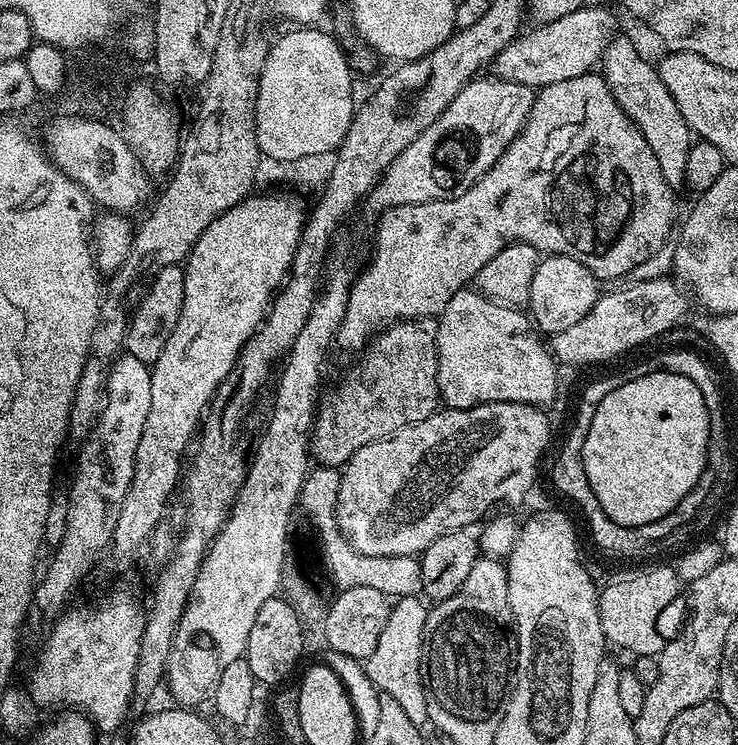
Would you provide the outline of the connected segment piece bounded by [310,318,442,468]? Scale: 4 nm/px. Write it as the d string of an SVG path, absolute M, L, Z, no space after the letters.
M435 319L398 320L395 324L389 324L372 337L360 358L360 365L353 370L352 376L341 382L340 389L319 401L310 435L310 456L317 465L340 468L348 463L354 450L362 450L362 446L370 442L392 436L406 426L414 426L433 416L441 407Z

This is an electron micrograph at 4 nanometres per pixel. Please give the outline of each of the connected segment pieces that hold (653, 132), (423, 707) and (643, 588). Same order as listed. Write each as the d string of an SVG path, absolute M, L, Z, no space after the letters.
M623 34L613 36L600 56L598 68L608 84L610 94L614 94L617 109L632 119L642 138L646 138L650 150L654 150L654 158L658 158L658 166L662 166L662 178L666 178L672 189L683 189L686 158L694 143L694 133L682 116L670 90L663 84L657 69L644 61L644 56L636 49L635 42Z
M419 595L401 596L392 604L390 618L386 618L386 626L382 629L382 635L378 638L378 646L374 646L374 654L366 662L368 676L376 690L390 694L390 698L396 699L402 705L402 711L410 717L410 722L421 726L429 723L428 719L428 694L424 690L424 673L422 661L424 658L424 627L429 609L424 608L425 601Z
M660 564L657 568L640 568L637 572L624 572L617 580L601 587L598 592L600 602L600 621L605 641L609 645L617 644L620 648L632 652L633 657L655 656L666 643L666 636L660 633L656 623L660 615L671 606L680 592L682 581L675 567Z

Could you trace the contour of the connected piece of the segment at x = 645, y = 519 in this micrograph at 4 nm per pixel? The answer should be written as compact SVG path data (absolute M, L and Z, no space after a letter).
M663 370L655 371L644 372L641 376L634 377L633 380L625 379L622 386L610 390L610 394L606 394L606 398L602 398L602 402L598 402L598 406L594 410L594 418L590 418L590 431L586 434L586 442L582 442L582 466L586 470L590 490L594 490L594 498L598 498L598 506L602 506L605 514L624 527L646 526L650 522L658 522L658 518L670 514L670 510L674 510L674 506L678 506L678 502L682 502L682 498L686 498L686 494L690 494L690 490L698 482L698 478L706 470L708 464L710 418L706 410L706 398L702 398L702 390L698 390L698 386L694 386L694 382L690 382L690 378L686 378L682 374Z

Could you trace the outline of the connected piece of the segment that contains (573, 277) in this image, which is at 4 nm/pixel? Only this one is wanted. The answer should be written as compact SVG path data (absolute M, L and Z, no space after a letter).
M545 255L530 282L530 294L526 305L530 319L541 333L551 334L567 330L569 326L582 322L602 294L601 281L582 262L569 256Z

